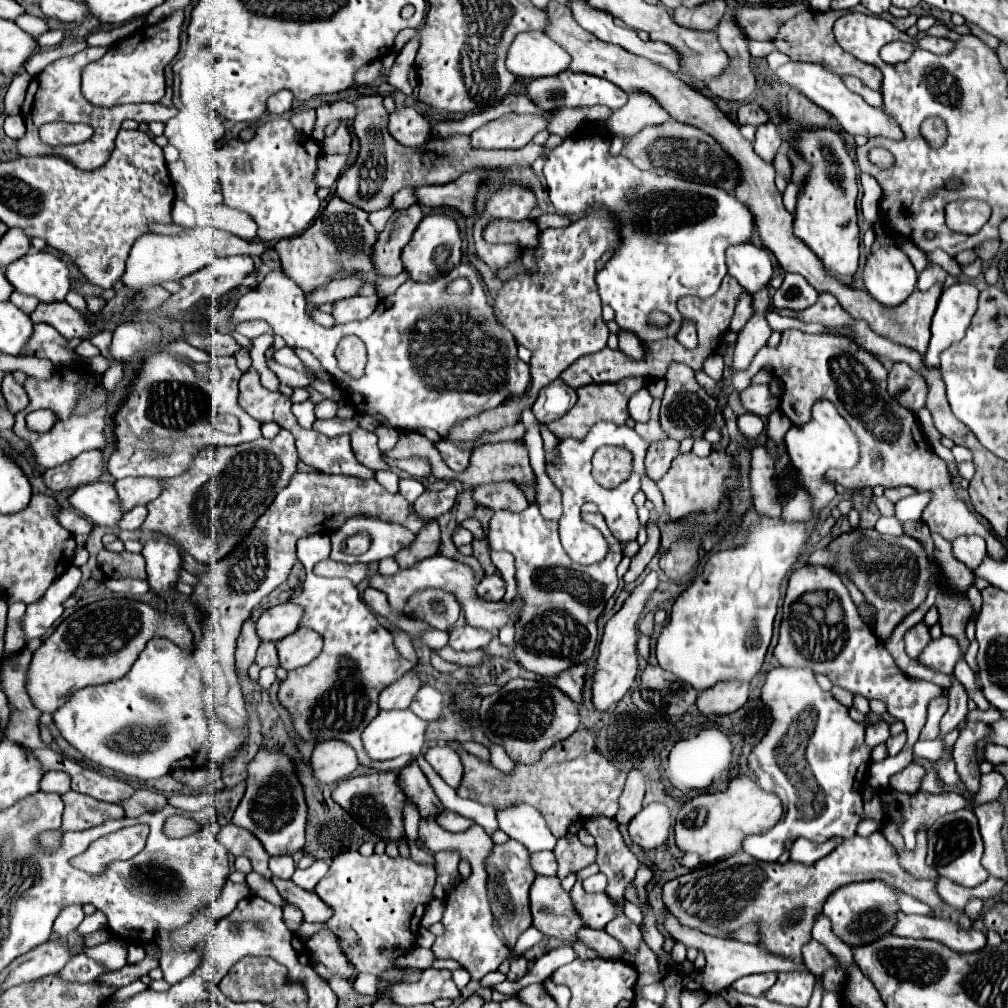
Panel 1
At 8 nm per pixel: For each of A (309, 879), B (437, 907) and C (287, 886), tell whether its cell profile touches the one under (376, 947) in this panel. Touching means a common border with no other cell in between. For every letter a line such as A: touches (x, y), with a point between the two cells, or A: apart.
A: touches (322, 877)
B: touches (424, 912)
C: touches (326, 903)

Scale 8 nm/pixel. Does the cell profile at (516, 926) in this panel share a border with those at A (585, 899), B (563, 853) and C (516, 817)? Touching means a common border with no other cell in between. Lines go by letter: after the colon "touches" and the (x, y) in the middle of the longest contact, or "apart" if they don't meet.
A: apart
B: apart
C: touches (522, 844)

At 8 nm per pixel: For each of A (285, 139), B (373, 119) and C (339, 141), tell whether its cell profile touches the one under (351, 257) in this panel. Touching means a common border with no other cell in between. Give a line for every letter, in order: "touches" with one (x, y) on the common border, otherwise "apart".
A: touches (299, 233)
B: touches (350, 204)
C: apart

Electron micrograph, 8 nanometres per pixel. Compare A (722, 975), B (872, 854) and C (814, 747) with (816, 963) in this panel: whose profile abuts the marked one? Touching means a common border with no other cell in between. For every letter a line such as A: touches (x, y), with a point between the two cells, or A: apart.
A: touches (806, 966)
B: touches (801, 949)
C: apart

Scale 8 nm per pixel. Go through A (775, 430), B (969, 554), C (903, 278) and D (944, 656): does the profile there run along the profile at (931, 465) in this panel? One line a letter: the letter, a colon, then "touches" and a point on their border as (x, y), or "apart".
A: touches (786, 416)
B: touches (976, 535)
C: apart
D: apart

